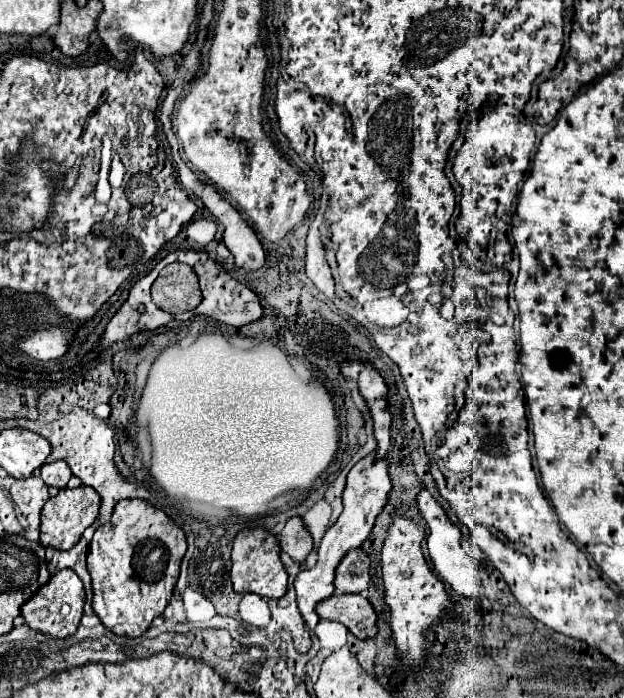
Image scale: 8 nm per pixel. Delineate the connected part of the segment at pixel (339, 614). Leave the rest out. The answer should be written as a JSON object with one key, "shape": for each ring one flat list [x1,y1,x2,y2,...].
{"shape":[[331,595,317,605,317,615,343,623,357,639,377,635,377,615,363,595]]}

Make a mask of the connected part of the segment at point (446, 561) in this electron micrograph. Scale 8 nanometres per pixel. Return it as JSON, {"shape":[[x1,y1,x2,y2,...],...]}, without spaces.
{"shape":[[421,489,417,493,417,509,421,513,421,517,425,519,427,527,429,527,429,533,427,533,427,545,429,545,429,557,431,557,431,563,435,567,435,571,441,575,441,579,459,595,467,597,467,599,473,599,477,601,479,599,479,591,481,591,481,581,479,581,479,571,477,571,477,565,473,563,473,559,463,551,461,543,459,543,459,529,447,519,443,507,431,497,431,493,427,489]]}

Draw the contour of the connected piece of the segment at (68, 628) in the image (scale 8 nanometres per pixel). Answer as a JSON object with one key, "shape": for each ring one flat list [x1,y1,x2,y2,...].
{"shape":[[61,569,51,577,51,581,47,585,43,585,37,591,37,595,33,599,29,599,21,607,21,615,25,617,25,623,35,631,41,631,41,633,53,635,53,637,69,637,79,627,79,621,83,617,83,605,85,605,83,581,75,575,75,571]]}

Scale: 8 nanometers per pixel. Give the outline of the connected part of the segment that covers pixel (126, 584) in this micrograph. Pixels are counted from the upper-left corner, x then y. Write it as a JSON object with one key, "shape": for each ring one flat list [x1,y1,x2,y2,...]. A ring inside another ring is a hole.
{"shape":[[143,499,119,501,111,519,95,531,87,553,87,567,93,579,93,611,97,613,101,623,115,635,141,637,149,629,153,619,161,617,165,607,171,603,185,551,185,531,177,527,175,521,167,517,161,509,155,509,149,501]]}

